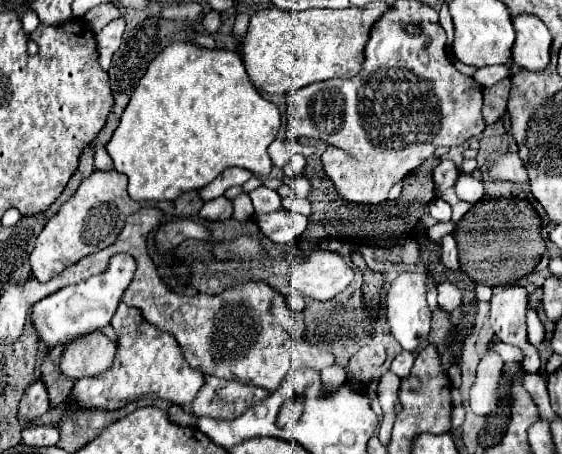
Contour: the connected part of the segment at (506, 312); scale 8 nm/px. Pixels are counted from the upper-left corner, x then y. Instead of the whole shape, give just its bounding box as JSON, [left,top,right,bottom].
[491,286,541,372]

